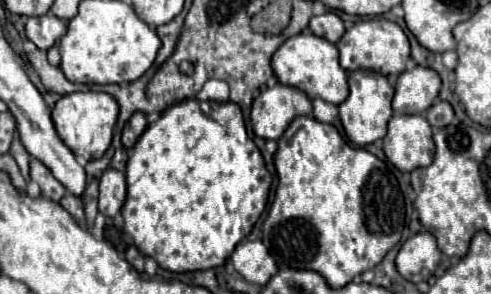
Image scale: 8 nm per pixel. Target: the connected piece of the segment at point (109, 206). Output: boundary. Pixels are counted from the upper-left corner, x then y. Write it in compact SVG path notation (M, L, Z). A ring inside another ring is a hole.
M109 168L103 172L99 180L99 212L115 218L127 198L127 184L125 184L125 174Z

